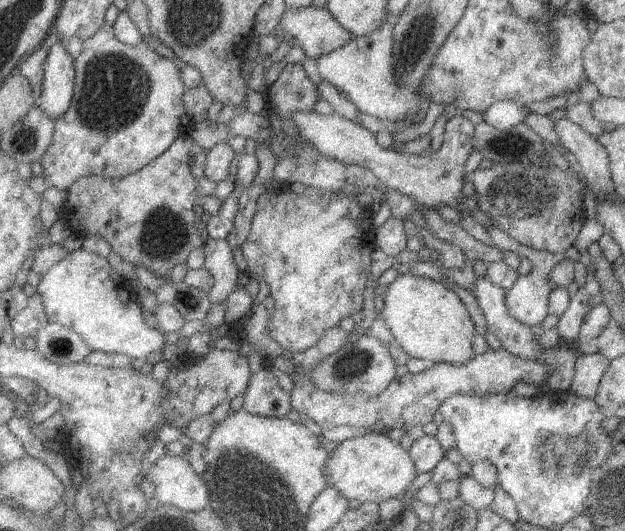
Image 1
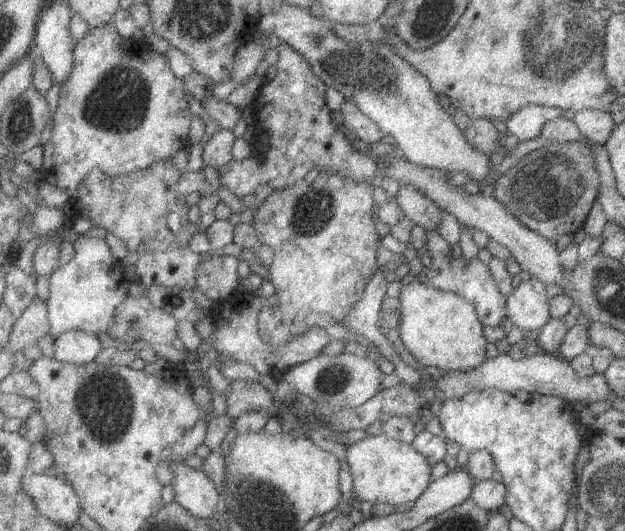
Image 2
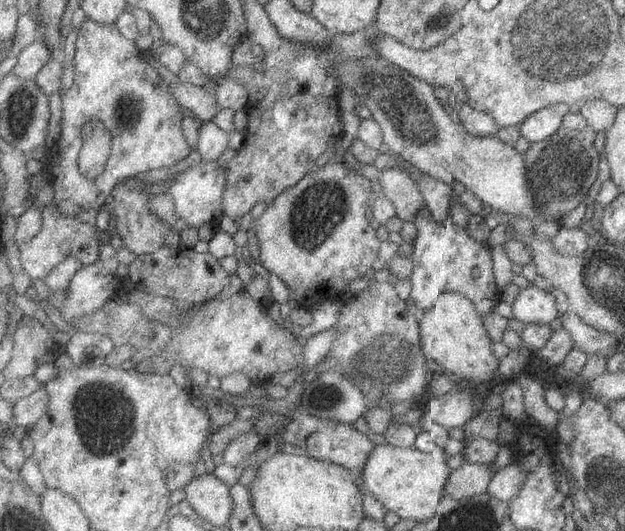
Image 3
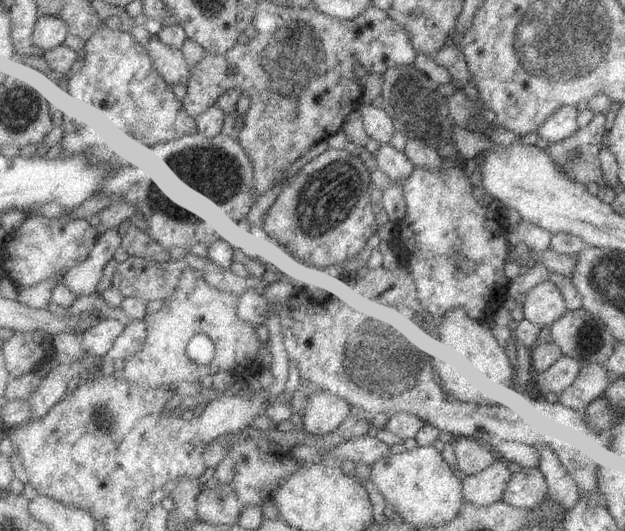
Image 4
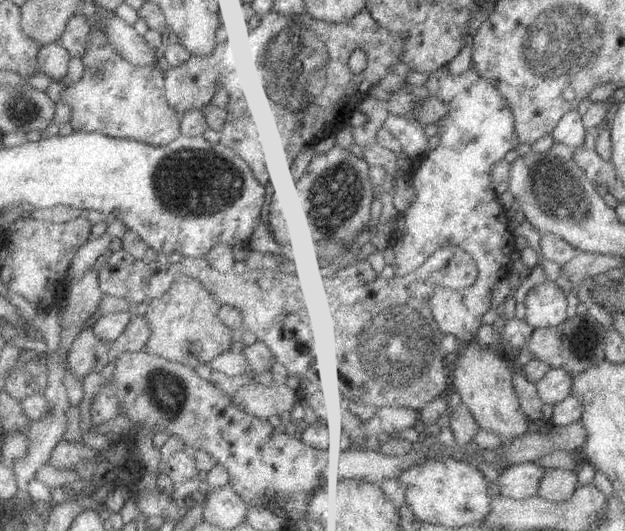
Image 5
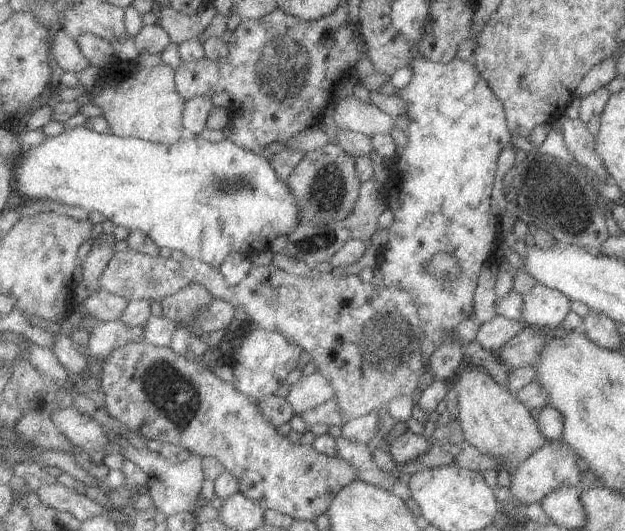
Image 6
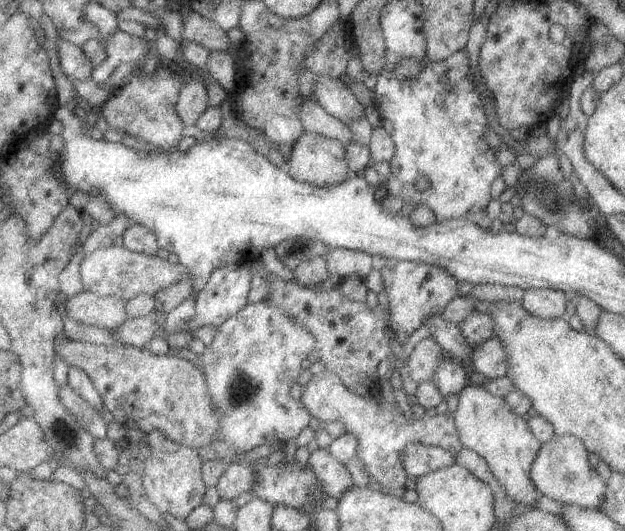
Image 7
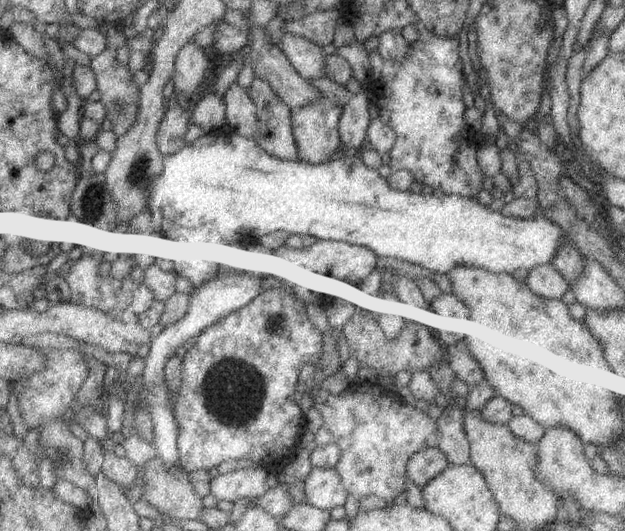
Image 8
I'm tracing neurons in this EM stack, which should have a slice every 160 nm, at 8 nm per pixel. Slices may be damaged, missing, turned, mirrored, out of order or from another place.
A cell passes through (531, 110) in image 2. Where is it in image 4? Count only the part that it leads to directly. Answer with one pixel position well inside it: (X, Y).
(561, 124)

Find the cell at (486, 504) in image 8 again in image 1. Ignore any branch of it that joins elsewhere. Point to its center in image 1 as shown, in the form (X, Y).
(371, 468)

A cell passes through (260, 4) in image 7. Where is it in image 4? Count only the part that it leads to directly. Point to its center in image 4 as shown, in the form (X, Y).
(300, 70)

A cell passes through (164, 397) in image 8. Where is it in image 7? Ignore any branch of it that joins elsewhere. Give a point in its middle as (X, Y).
(228, 290)

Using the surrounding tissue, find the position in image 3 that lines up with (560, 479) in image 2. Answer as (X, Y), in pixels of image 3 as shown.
(560, 473)

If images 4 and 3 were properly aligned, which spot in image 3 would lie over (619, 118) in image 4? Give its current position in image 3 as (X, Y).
(615, 118)

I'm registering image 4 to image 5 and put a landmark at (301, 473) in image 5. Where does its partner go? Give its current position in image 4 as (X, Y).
(301, 479)

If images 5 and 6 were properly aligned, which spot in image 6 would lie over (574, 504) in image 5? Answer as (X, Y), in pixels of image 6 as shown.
(564, 506)

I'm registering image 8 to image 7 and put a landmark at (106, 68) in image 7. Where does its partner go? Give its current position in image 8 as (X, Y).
(106, 72)

